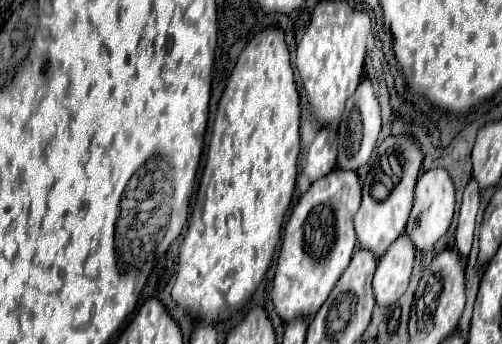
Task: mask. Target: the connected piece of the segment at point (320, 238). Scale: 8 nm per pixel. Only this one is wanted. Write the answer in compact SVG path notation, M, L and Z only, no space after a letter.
M334 169L326 177L314 181L296 203L282 235L272 289L272 303L282 321L316 315L348 267L356 247L354 215L360 207L360 193L362 187L356 171Z

